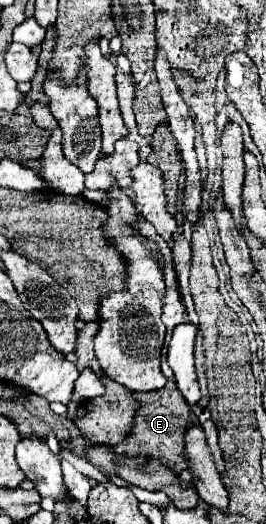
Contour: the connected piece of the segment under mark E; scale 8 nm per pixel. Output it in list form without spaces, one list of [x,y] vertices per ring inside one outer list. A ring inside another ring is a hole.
[[[167,379],[167,385],[163,389],[149,391],[149,393],[133,393],[133,397],[141,403],[141,407],[137,409],[137,413],[133,417],[133,429],[131,429],[129,437],[125,437],[117,445],[113,445],[111,447],[113,453],[129,455],[129,457],[141,455],[141,457],[149,457],[149,459],[159,459],[163,465],[171,467],[173,473],[181,475],[181,471],[187,467],[185,457],[183,457],[183,451],[185,451],[183,435],[185,435],[187,425],[193,421],[193,415],[187,409],[187,403],[175,385],[175,379]]]

